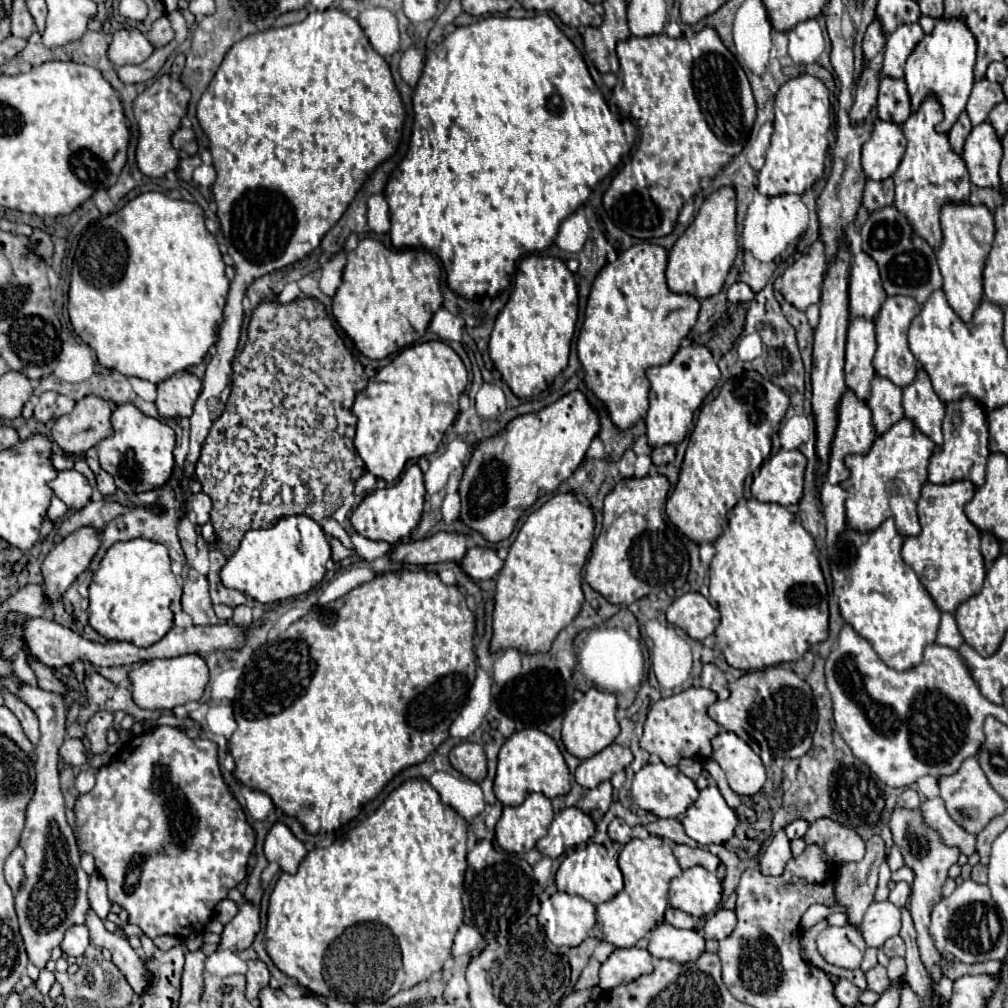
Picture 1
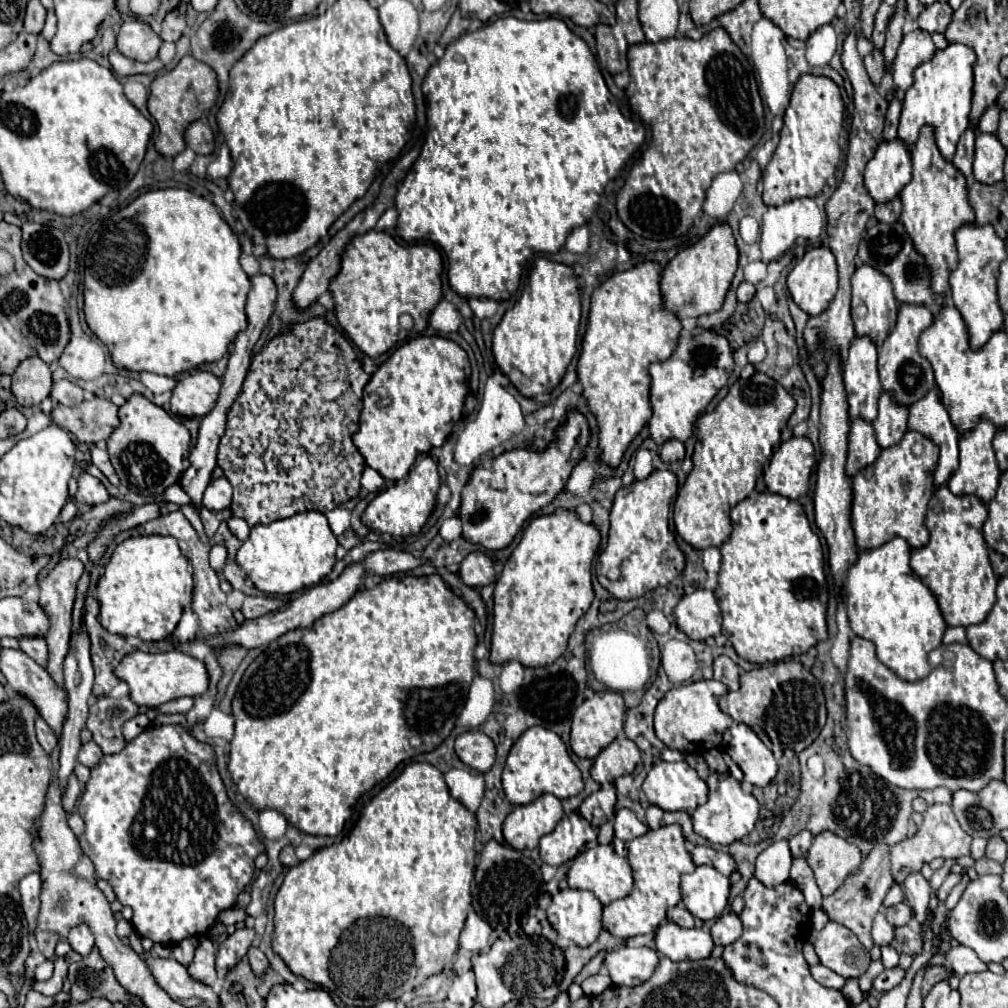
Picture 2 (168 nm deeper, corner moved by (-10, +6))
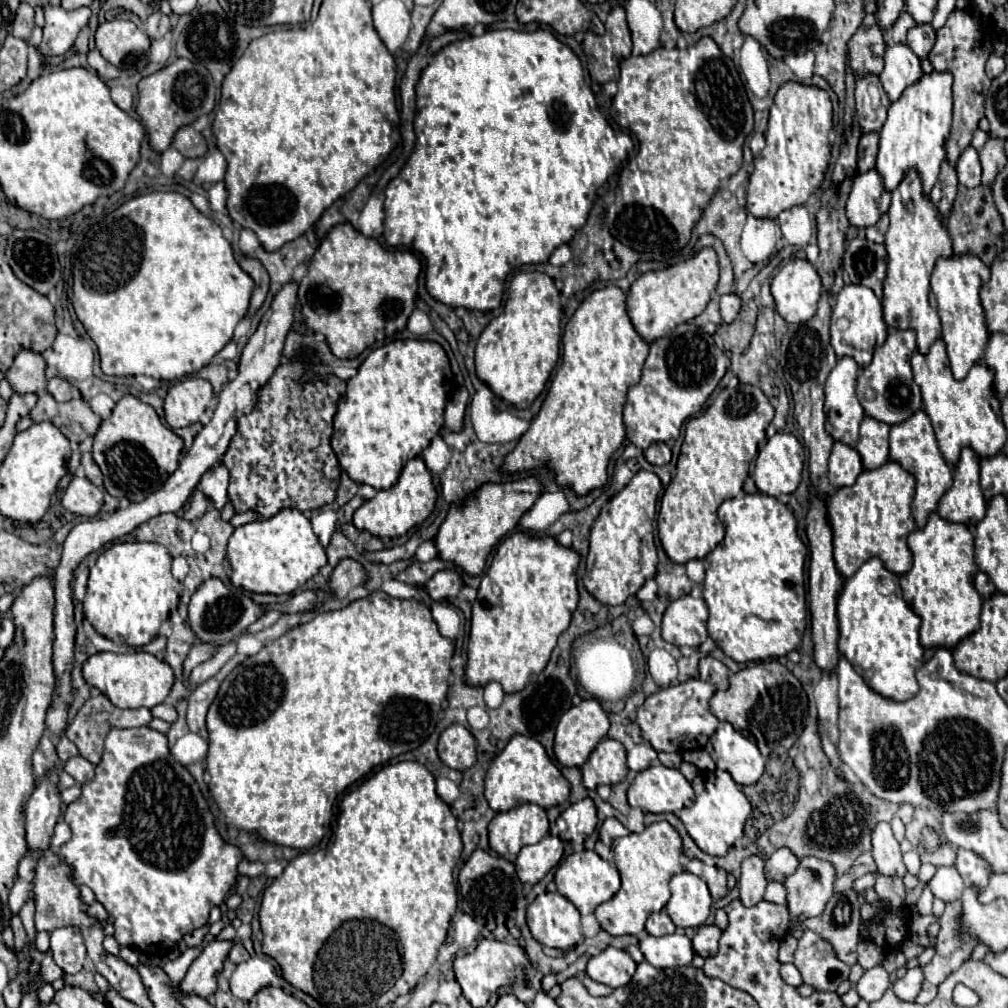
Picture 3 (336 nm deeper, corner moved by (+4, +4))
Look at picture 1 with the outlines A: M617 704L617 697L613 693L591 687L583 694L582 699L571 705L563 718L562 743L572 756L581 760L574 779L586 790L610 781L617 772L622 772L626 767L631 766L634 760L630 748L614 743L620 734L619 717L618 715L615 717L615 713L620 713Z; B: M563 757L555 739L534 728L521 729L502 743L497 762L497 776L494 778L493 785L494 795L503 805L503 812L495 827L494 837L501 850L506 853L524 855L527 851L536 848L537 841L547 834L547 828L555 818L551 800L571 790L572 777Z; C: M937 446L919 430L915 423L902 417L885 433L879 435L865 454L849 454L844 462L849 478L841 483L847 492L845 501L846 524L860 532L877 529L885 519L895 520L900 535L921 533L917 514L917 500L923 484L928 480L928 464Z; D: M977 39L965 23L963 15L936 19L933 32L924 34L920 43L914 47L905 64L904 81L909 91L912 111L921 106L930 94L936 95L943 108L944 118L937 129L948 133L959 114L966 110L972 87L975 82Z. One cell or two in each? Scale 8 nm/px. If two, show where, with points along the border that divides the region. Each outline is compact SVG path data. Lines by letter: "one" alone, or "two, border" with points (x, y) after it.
A: two, border (613, 743), (611, 742), (591, 756), (581, 760)
B: two, border (551, 799), (540, 792), (534, 791), (519, 804), (503, 806)
C: one
D: one

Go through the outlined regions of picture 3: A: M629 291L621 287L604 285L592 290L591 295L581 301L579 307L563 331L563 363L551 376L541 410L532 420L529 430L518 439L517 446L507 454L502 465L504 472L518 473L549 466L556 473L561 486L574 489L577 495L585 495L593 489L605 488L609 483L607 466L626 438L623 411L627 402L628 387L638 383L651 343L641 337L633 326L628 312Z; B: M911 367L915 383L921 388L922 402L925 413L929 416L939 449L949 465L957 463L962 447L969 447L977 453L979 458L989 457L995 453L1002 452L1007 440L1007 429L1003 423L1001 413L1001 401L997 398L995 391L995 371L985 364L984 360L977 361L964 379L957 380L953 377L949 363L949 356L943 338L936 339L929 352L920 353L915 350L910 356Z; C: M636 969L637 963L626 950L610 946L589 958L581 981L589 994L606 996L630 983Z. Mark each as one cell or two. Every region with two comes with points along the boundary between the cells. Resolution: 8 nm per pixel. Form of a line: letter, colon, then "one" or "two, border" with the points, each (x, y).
A: one
B: one
C: two, border (584, 974), (588, 974), (594, 980), (603, 982), (613, 989)

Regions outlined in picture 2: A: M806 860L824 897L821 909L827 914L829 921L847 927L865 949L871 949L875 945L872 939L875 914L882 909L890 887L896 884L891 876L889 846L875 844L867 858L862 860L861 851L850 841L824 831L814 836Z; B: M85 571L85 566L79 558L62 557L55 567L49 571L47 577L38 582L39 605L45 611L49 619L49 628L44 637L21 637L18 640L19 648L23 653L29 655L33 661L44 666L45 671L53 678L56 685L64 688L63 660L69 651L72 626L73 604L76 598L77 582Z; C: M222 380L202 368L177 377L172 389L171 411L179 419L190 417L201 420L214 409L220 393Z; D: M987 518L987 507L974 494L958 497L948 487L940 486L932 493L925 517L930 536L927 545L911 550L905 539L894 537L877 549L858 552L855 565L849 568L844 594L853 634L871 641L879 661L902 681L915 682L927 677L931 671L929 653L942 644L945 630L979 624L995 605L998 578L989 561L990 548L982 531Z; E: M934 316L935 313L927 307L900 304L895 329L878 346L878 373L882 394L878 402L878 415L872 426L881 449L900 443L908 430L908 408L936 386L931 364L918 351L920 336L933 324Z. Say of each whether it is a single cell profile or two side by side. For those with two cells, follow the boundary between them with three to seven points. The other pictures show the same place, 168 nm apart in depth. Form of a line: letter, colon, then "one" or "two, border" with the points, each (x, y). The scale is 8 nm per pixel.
A: two, border (862, 860), (858, 869), (824, 898)
B: two, border (44, 637), (47, 649), (44, 665)
C: one
D: two, border (912, 550), (909, 555), (910, 568), (936, 601), (940, 614), (948, 626)
E: two, border (882, 392), (885, 391), (897, 403), (903, 404), (907, 408)

